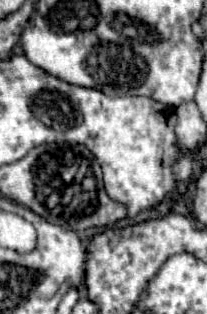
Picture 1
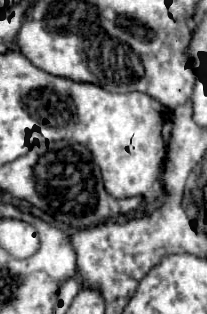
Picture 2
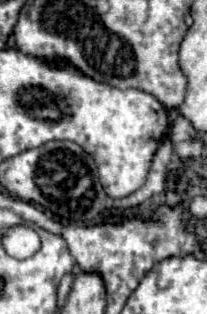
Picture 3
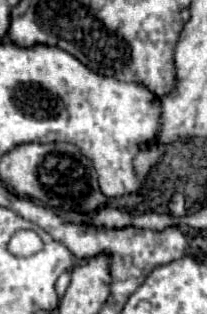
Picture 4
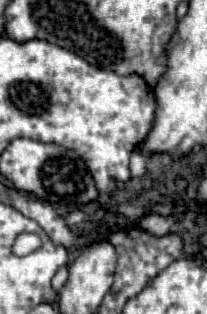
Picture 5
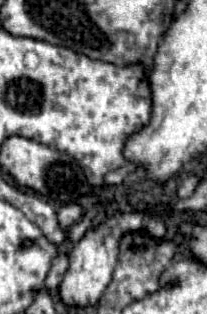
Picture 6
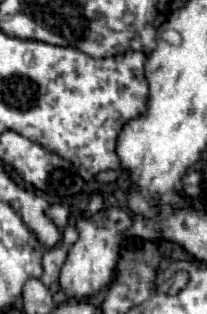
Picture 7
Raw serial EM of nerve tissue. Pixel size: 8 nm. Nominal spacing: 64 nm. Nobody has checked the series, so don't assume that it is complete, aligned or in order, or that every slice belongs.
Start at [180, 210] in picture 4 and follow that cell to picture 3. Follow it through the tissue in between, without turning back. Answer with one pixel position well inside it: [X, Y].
[61, 177]

